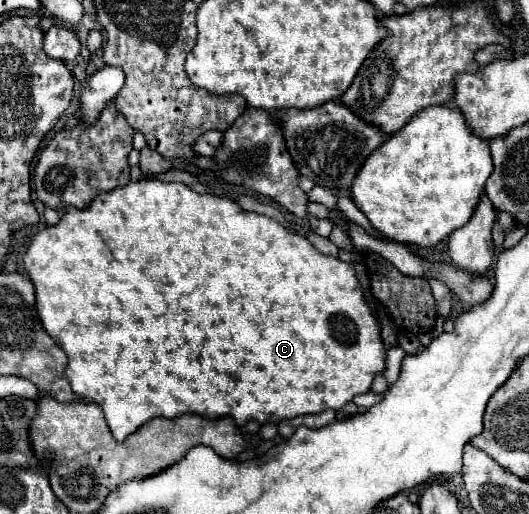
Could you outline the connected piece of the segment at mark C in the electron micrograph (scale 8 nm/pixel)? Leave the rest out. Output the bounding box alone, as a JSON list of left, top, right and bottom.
[23,180,385,442]

